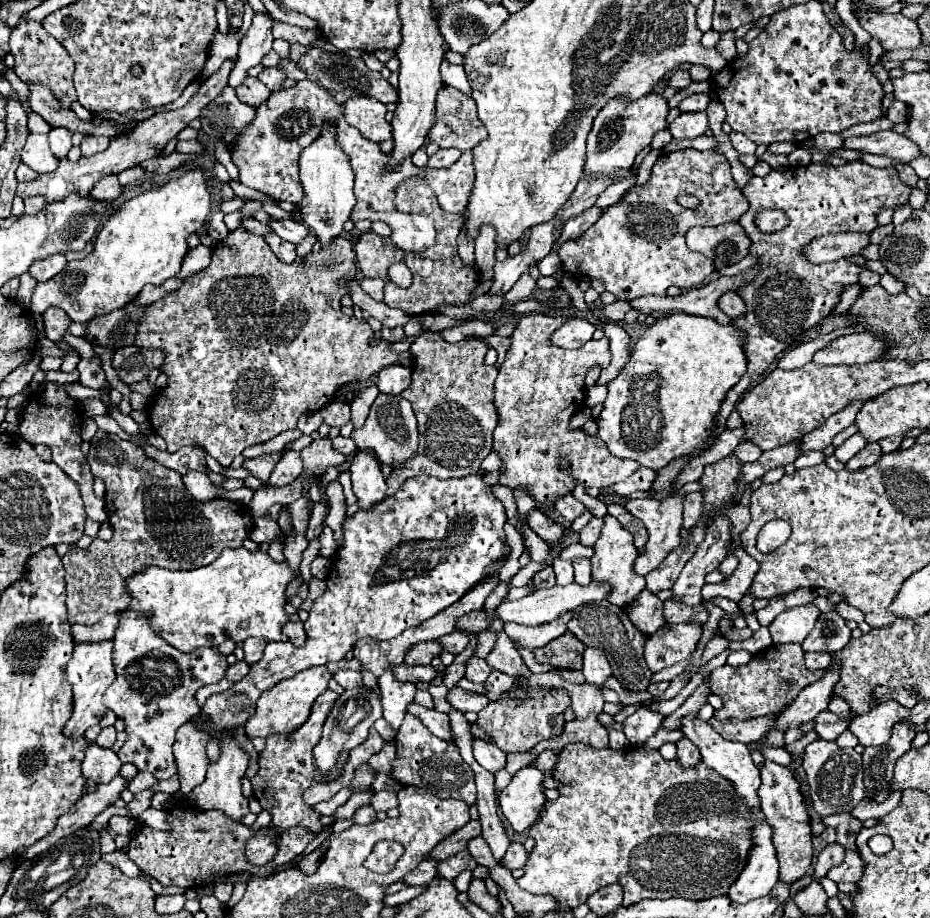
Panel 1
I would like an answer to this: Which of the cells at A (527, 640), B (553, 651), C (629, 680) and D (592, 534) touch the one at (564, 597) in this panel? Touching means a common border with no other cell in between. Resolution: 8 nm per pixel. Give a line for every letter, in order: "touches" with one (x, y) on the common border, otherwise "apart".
A: touches (538, 624)
B: apart
C: touches (588, 602)
D: apart

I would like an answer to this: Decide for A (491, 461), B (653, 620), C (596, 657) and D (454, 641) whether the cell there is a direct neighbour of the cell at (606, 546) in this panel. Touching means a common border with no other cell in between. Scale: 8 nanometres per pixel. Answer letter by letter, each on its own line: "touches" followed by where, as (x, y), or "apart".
A: apart
B: touches (637, 598)
C: apart
D: apart

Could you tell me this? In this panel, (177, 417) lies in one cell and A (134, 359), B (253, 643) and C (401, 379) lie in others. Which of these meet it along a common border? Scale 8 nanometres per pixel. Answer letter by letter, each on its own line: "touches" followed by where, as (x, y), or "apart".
A: touches (153, 347)
B: apart
C: touches (394, 364)

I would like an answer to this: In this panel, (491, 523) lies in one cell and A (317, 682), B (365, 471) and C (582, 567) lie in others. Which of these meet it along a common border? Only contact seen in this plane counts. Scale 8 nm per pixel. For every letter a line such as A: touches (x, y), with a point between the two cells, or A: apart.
A: touches (275, 684)
B: touches (373, 507)
C: apart

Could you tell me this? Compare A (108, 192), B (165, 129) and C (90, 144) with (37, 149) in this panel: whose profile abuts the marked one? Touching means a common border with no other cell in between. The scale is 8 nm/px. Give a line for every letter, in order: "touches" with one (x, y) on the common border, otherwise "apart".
A: apart
B: touches (50, 172)
C: apart

